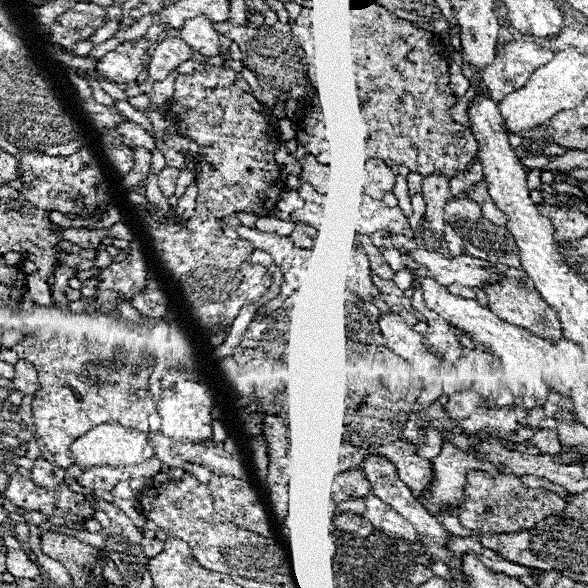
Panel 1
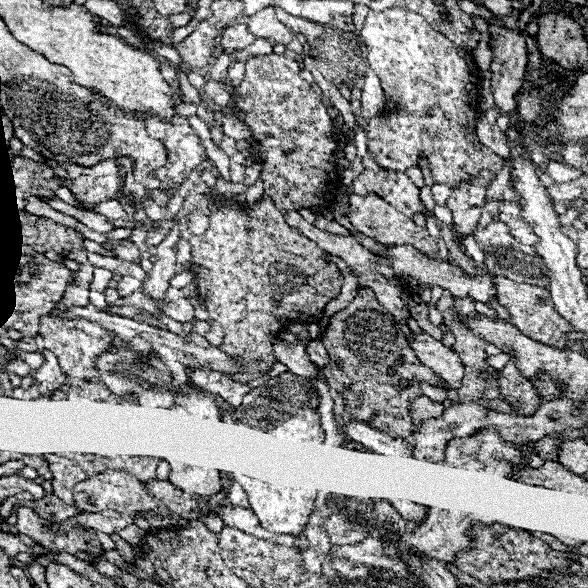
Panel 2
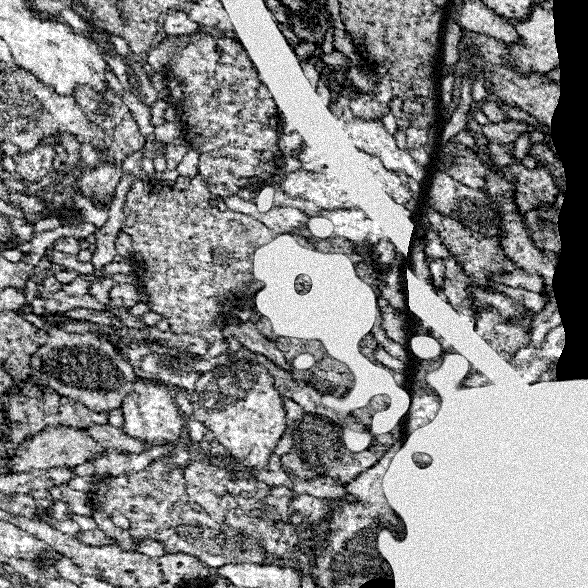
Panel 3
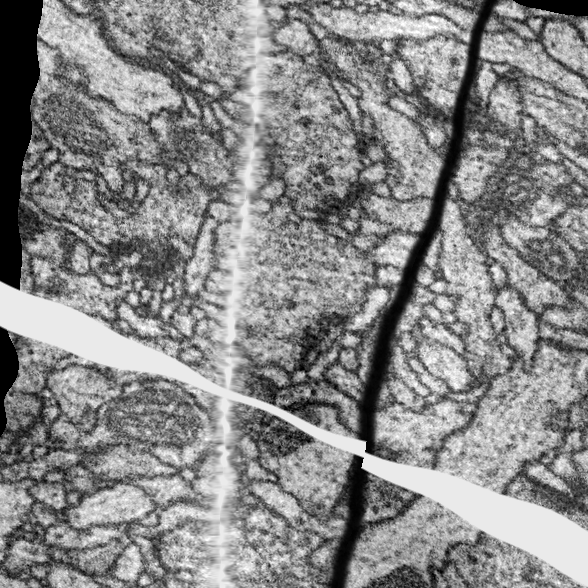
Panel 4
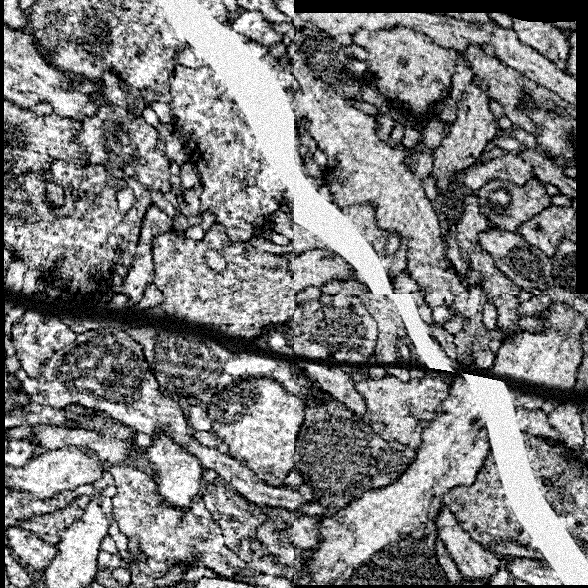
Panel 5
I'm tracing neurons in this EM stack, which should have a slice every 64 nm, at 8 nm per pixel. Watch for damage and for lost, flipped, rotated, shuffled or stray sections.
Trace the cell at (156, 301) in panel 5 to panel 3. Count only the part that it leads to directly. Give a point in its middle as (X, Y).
(125, 246)

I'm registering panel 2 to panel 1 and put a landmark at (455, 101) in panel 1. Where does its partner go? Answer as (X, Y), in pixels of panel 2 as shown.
(483, 119)

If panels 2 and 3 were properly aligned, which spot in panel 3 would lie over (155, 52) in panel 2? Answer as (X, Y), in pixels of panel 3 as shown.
(97, 34)

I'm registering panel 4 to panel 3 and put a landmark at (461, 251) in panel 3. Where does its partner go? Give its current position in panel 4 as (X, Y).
(521, 292)

